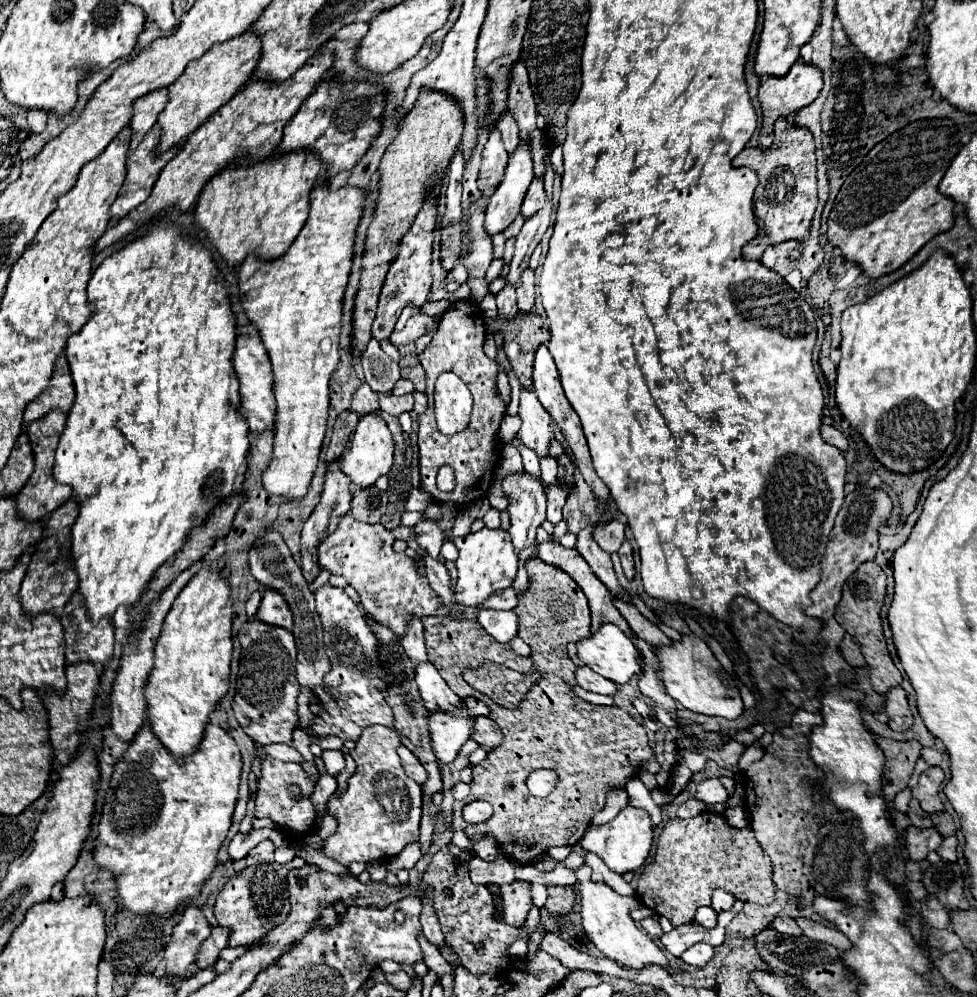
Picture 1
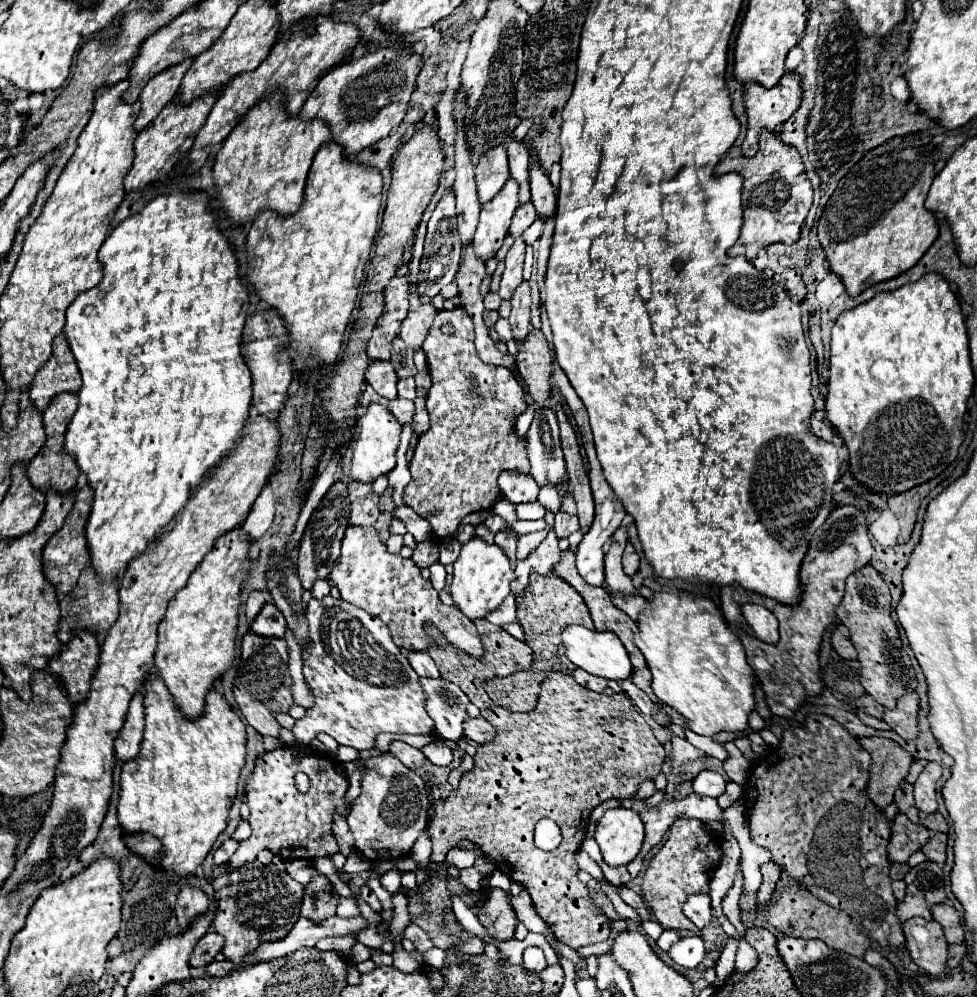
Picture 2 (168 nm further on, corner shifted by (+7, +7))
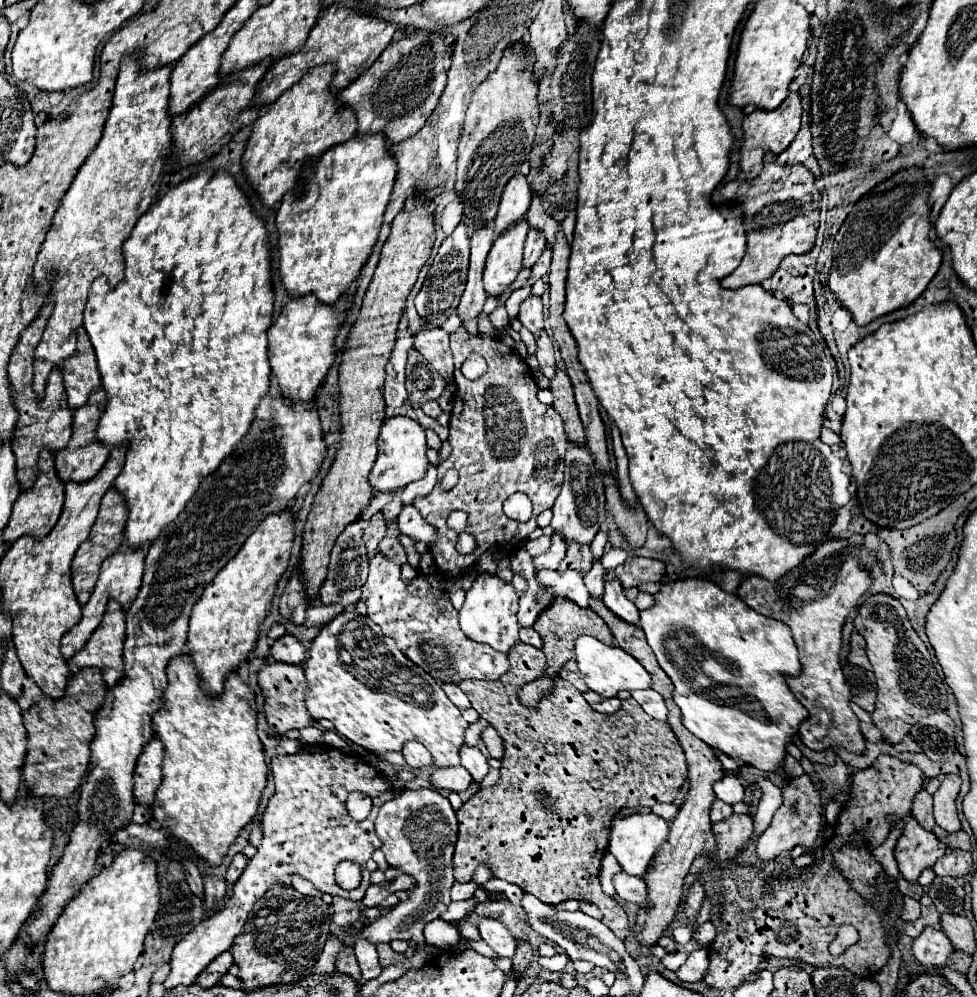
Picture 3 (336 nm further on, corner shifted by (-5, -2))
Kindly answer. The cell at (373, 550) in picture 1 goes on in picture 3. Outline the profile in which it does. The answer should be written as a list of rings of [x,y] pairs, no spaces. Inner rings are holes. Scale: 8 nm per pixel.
[[[376,552],[370,556],[370,572],[362,586],[362,600],[368,608],[368,618],[382,628],[386,636],[396,638],[398,648],[426,670],[438,682],[458,684],[464,678],[498,680],[510,670],[508,656],[498,654],[492,646],[466,638],[458,626],[458,610],[452,608],[450,596],[444,590],[432,588],[424,574],[406,584],[400,578],[400,566]]]

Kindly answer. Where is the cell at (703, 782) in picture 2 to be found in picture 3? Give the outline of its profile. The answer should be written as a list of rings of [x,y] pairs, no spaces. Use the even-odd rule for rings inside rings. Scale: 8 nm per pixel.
[[[726,774],[718,782],[714,782],[714,794],[726,804],[744,802],[744,786],[734,774]]]

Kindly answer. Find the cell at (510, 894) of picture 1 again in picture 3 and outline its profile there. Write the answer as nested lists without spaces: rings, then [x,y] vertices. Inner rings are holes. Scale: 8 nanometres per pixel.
[[[518,940],[518,946],[516,946],[516,954],[512,958],[512,968],[516,970],[516,976],[524,976],[524,970],[528,968],[528,964],[532,962],[532,956],[534,956],[534,950],[530,946],[528,940]]]

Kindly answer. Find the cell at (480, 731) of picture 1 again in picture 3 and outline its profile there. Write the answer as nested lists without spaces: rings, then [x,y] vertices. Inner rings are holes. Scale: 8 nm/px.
[[[488,726],[482,734],[482,740],[484,740],[484,744],[486,744],[486,748],[488,748],[488,752],[490,752],[490,756],[492,758],[502,758],[502,752],[504,752],[504,748],[502,748],[502,738],[500,738],[500,734],[492,728],[492,726]]]

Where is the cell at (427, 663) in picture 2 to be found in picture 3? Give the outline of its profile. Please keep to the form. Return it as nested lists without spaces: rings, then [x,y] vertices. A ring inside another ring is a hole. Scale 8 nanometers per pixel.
[[[446,682],[446,684],[440,684],[442,690],[446,692],[446,696],[450,698],[450,702],[454,702],[458,708],[468,708],[470,706],[470,700],[466,698],[466,694],[452,682]]]

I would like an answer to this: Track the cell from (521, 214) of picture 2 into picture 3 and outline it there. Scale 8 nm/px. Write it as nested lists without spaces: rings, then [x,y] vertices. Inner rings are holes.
[[[530,228],[526,242],[524,242],[524,266],[532,268],[536,264],[536,260],[540,258],[540,252],[544,250],[546,238],[542,238],[542,232]]]

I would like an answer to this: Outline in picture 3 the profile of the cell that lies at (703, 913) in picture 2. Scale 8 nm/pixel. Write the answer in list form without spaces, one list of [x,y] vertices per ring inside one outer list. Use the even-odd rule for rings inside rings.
[[[704,922],[704,924],[700,924],[696,930],[694,930],[694,938],[700,942],[700,946],[710,946],[710,942],[714,940],[714,936],[716,936],[716,928],[714,928],[714,924],[712,922]]]

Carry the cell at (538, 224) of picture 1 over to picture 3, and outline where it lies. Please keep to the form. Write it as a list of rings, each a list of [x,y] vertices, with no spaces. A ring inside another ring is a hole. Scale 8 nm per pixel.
[[[530,294],[518,312],[518,320],[534,334],[538,336],[540,330],[544,330],[544,318],[542,318],[542,298]]]

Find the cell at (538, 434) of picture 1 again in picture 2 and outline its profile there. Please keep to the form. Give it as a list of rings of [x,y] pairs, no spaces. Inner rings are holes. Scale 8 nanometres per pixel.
[[[540,409],[540,415],[534,417],[530,431],[526,435],[528,435],[526,451],[530,453],[534,481],[540,487],[546,485],[556,487],[560,483],[568,483],[568,471],[560,443],[560,429],[554,411]]]

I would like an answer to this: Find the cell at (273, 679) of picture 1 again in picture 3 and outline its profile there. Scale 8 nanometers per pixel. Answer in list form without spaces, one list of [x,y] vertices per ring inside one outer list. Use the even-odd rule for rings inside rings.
[[[266,662],[258,672],[258,686],[264,696],[264,714],[268,724],[280,734],[286,736],[290,728],[306,728],[312,724],[312,716],[304,706],[306,696],[306,678],[302,666],[286,666],[286,662]]]

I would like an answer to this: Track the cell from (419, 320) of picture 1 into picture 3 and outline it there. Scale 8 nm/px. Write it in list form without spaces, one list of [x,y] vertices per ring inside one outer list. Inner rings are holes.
[[[424,328],[416,334],[414,348],[438,370],[438,374],[446,380],[452,378],[452,352],[448,346],[448,332],[444,328]]]

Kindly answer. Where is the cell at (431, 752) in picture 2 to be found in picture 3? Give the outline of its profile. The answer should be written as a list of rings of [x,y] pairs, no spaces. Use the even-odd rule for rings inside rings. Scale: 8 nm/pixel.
[[[450,766],[450,768],[442,768],[440,772],[432,774],[430,782],[438,790],[446,788],[446,790],[452,790],[452,792],[460,792],[460,790],[468,788],[472,778],[470,778],[470,774],[466,774],[464,766]]]

